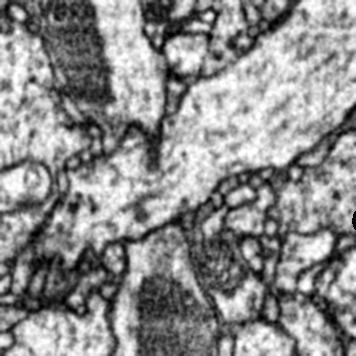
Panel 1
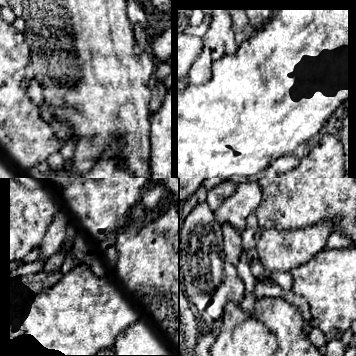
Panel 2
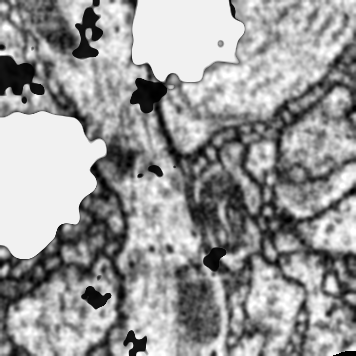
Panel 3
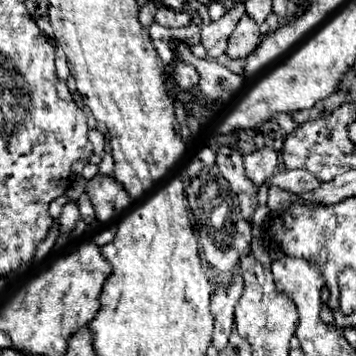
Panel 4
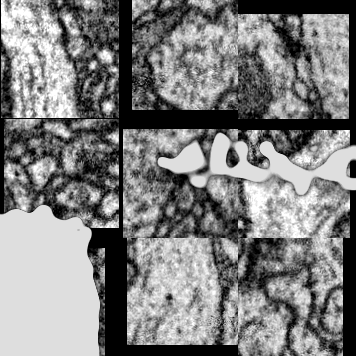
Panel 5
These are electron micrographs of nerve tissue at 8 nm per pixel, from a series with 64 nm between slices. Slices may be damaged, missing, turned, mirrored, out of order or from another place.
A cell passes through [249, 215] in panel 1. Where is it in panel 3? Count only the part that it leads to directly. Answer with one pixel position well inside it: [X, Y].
[262, 157]

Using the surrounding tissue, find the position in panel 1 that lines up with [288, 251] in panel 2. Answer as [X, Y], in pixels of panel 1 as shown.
[306, 247]

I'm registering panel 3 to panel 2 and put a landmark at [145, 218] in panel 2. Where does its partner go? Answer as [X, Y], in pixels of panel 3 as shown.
[145, 187]

